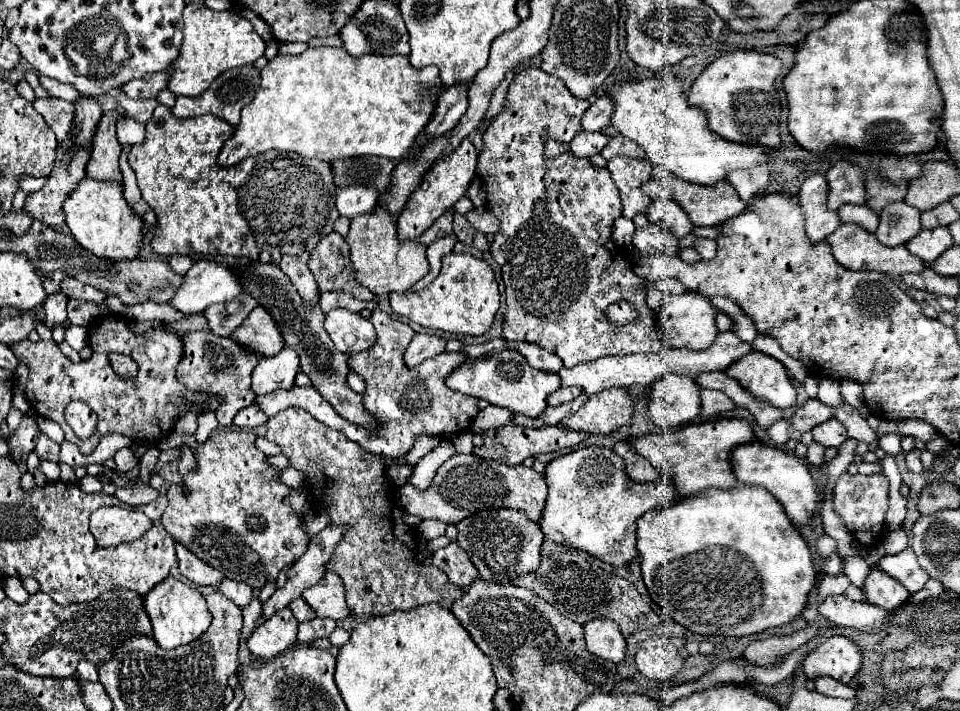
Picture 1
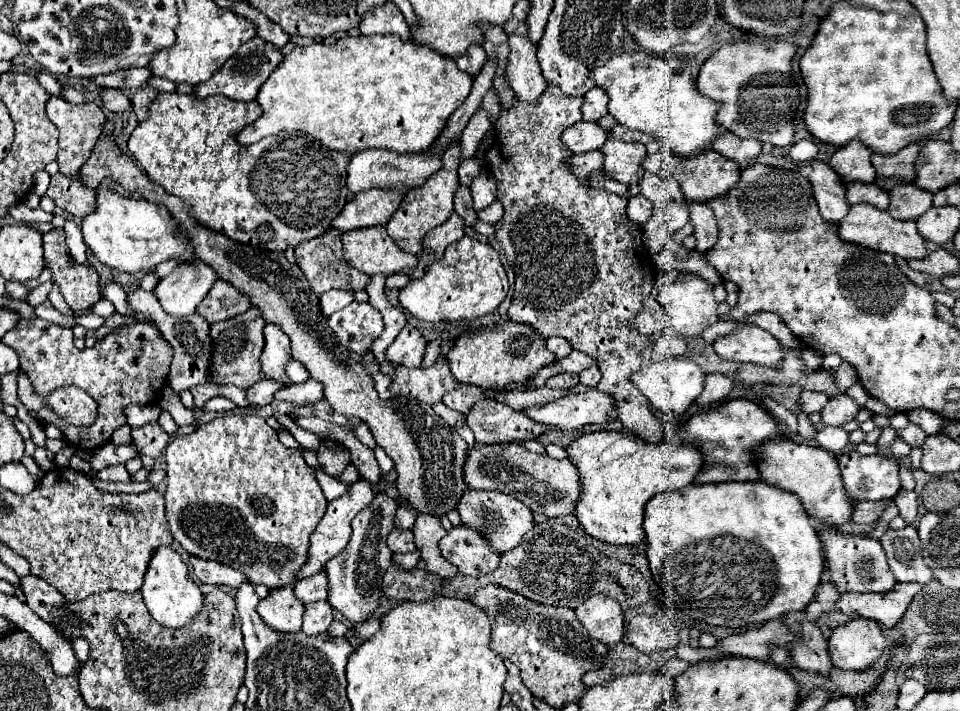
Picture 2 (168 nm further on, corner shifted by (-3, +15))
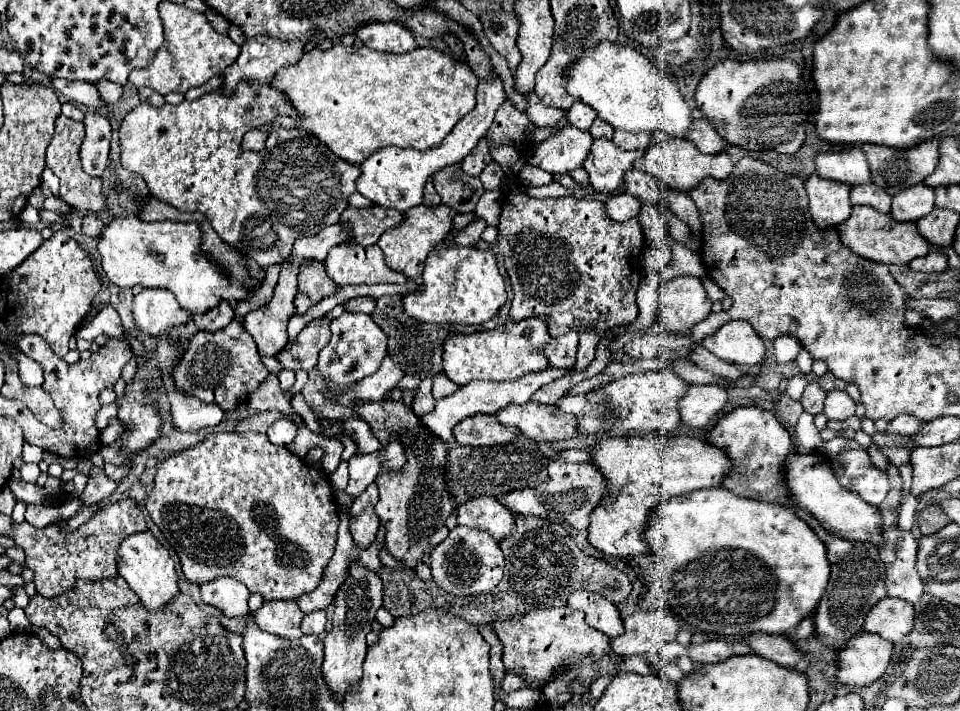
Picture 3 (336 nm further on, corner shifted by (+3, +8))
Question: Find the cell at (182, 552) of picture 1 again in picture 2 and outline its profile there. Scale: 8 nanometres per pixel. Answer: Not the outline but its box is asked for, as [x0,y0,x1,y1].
[190,558,248,588]

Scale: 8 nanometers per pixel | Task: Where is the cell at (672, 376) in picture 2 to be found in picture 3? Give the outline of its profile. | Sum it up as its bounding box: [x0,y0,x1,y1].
[556,369,688,437]

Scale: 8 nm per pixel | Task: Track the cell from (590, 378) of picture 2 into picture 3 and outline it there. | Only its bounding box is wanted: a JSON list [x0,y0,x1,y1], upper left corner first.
[574,331,600,373]

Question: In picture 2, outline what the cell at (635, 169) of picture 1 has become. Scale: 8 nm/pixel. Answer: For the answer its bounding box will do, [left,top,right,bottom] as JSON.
[600,136,646,186]

